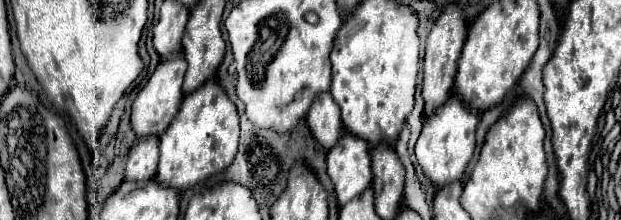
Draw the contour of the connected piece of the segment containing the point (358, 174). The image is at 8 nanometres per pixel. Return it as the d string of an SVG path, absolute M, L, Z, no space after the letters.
M343 132L337 146L327 152L327 174L335 184L339 204L359 196L371 186L369 144L351 132Z

